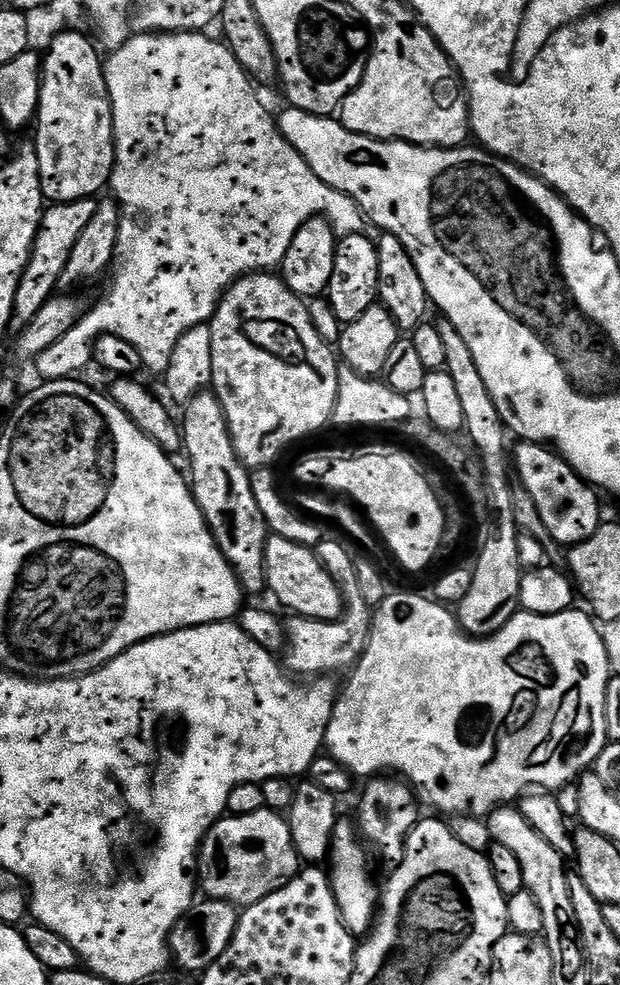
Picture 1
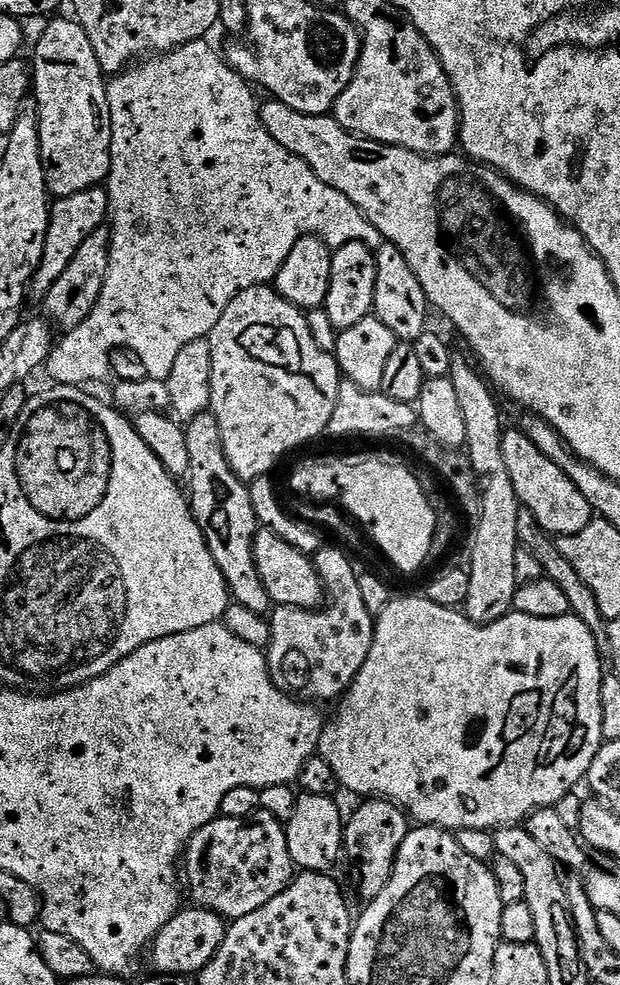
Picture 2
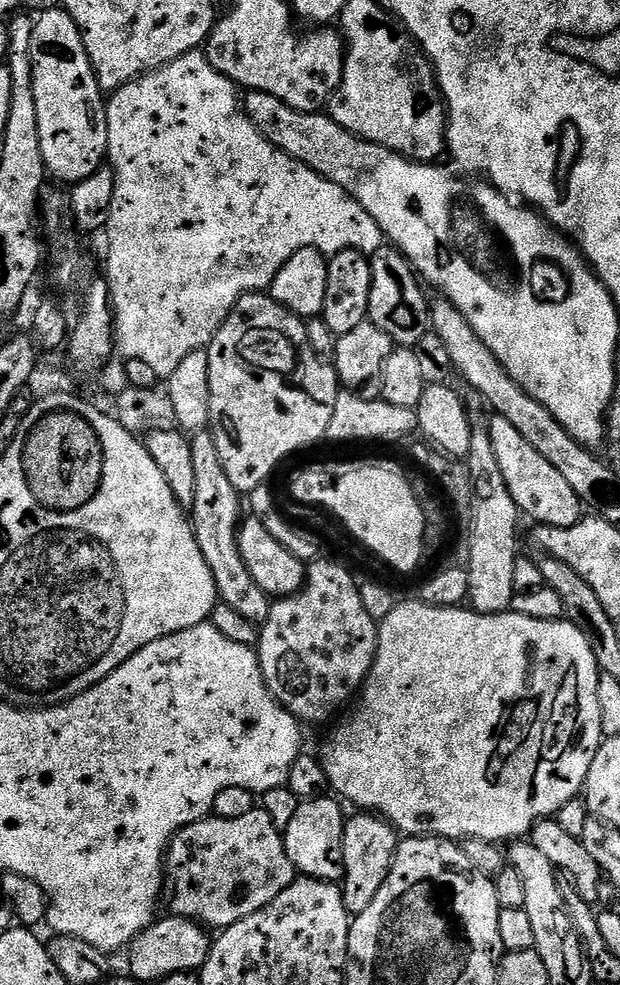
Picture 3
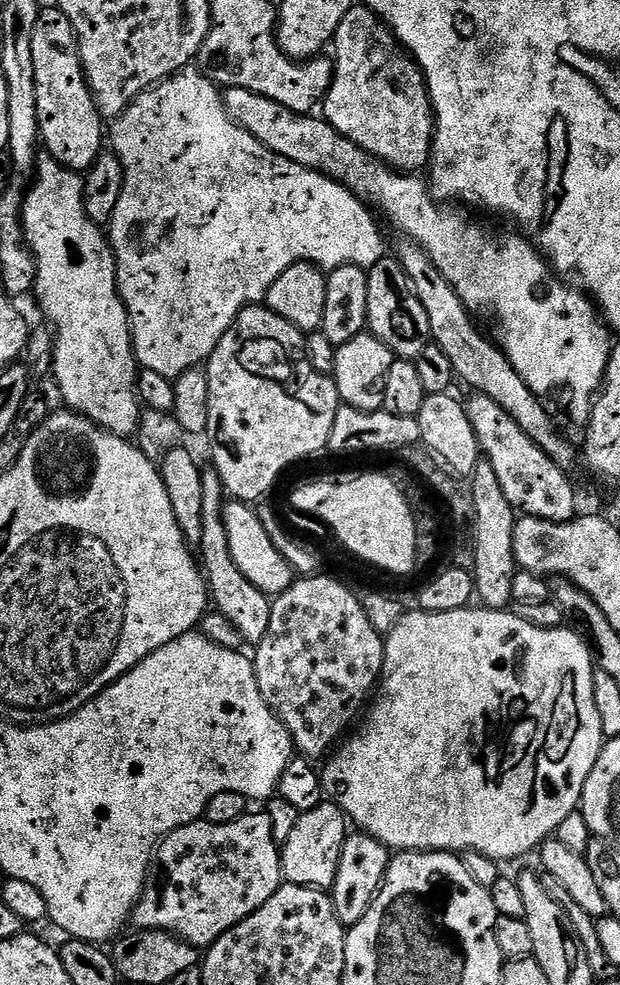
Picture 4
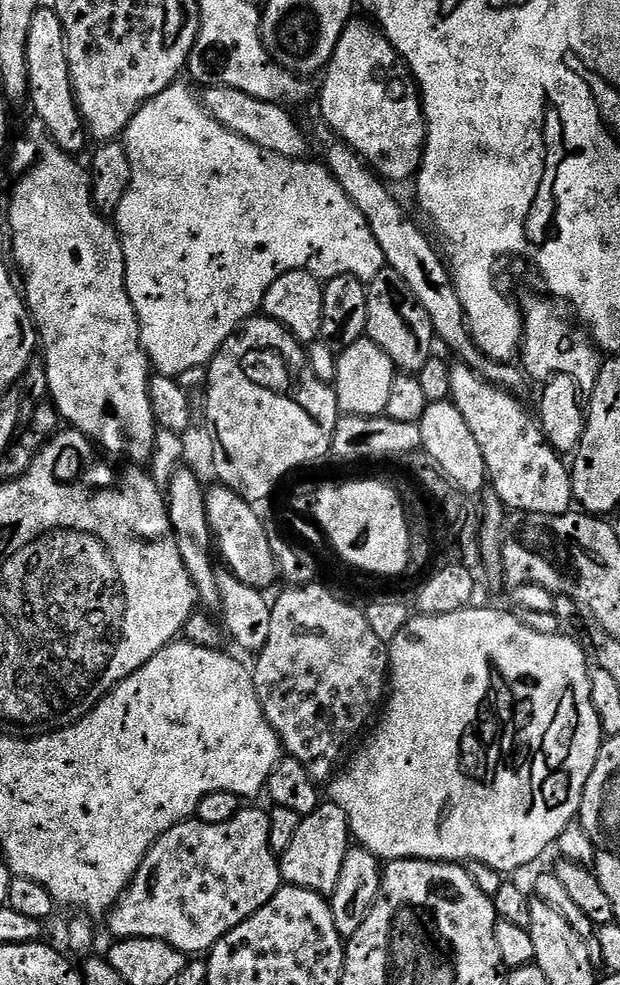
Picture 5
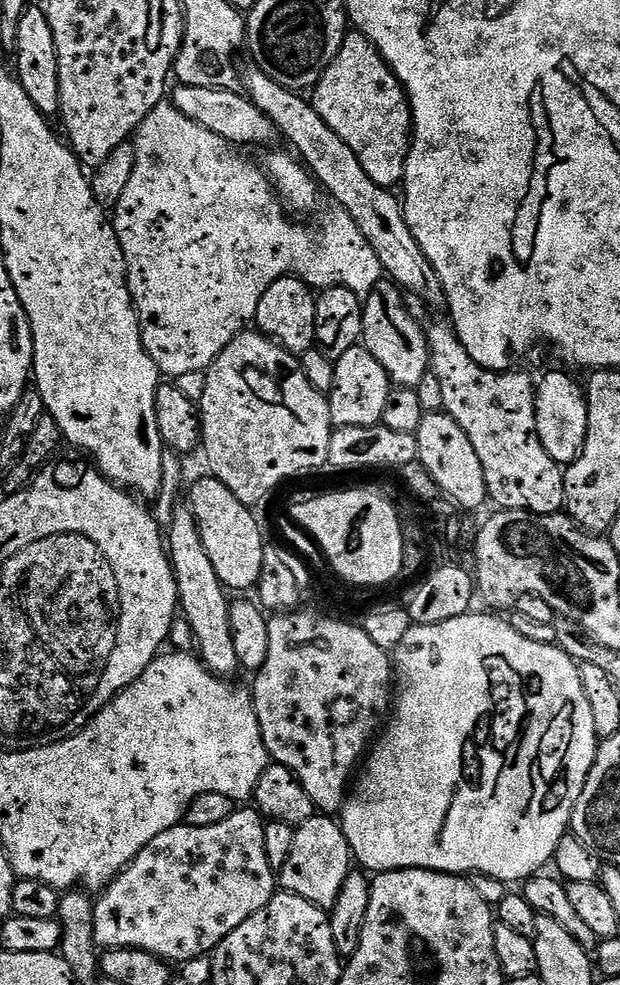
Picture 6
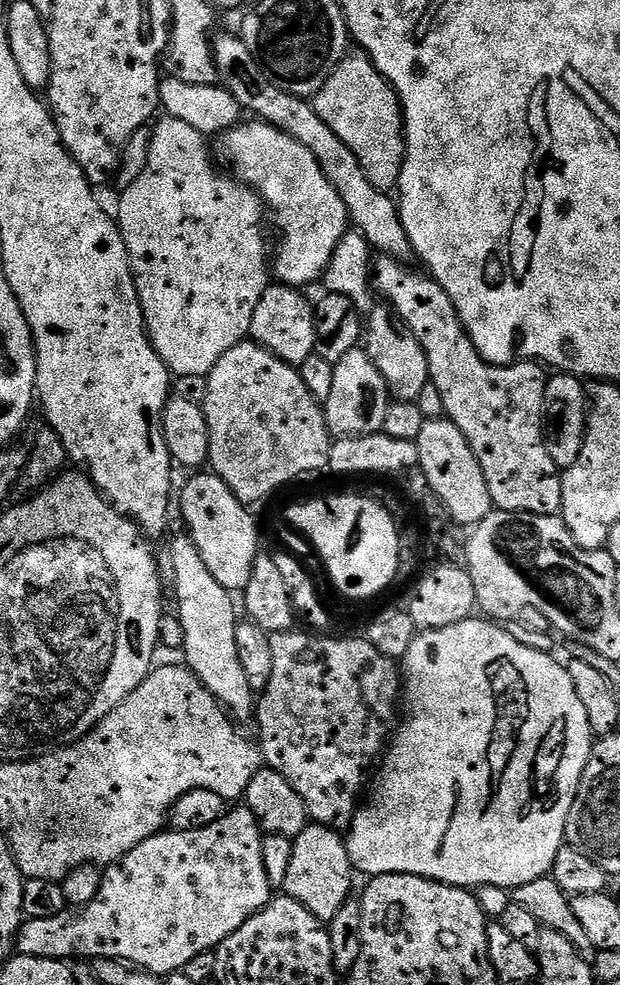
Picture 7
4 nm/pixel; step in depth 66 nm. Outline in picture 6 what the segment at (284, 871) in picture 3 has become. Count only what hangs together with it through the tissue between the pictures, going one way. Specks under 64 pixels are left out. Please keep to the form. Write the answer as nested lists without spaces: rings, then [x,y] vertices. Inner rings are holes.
[[[244,806],[241,808],[244,808],[241,812],[240,809],[232,811],[230,818],[226,818],[226,822],[218,822],[218,826],[194,826],[187,822],[175,824],[170,830],[158,834],[158,838],[154,838],[154,842],[150,842],[150,846],[143,848],[142,851],[116,875],[112,883],[103,889],[101,896],[104,897],[99,897],[99,899],[96,900],[96,909],[94,910],[94,934],[96,935],[97,945],[104,950],[109,948],[137,948],[143,952],[149,952],[150,954],[159,956],[161,960],[183,962],[190,958],[207,956],[215,952],[218,945],[220,945],[231,932],[238,930],[238,926],[242,926],[242,922],[246,922],[246,918],[258,914],[258,910],[262,910],[262,906],[269,904],[269,902],[272,901],[272,897],[275,896],[278,891],[278,876],[266,858],[266,838],[264,837],[266,820],[255,807]]]

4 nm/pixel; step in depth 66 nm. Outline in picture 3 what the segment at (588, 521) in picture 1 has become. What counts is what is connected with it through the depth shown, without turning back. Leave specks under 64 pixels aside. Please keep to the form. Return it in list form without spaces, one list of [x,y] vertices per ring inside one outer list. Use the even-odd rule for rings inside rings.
[[[493,415],[487,421],[490,442],[494,446],[494,454],[498,457],[498,467],[502,469],[502,478],[506,478],[506,486],[510,490],[510,498],[514,498],[516,507],[525,517],[528,516],[537,525],[549,524],[550,526],[574,526],[582,518],[582,505],[574,489],[518,434],[517,428],[506,418]]]

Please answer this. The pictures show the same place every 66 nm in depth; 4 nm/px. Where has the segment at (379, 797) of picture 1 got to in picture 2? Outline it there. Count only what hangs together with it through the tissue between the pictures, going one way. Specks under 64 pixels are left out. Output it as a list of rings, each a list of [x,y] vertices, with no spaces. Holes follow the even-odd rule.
[[[368,798],[361,804],[364,805],[353,816],[347,817],[343,855],[352,859],[352,864],[356,867],[356,884],[360,887],[361,901],[367,902],[378,898],[386,882],[390,882],[390,874],[396,865],[396,855],[410,831],[410,817],[389,800]]]

